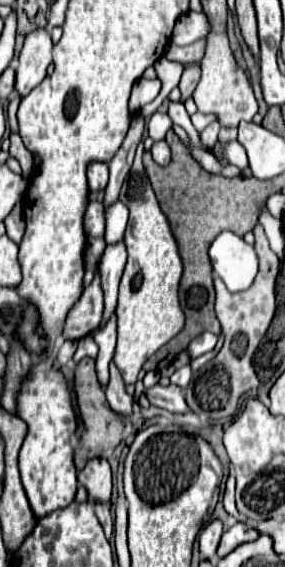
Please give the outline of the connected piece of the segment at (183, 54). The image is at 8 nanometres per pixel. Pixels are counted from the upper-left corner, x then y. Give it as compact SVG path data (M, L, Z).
M199 39L191 45L185 45L185 47L177 47L177 45L169 45L167 51L165 51L165 57L169 61L179 61L179 63L185 63L185 65L191 65L191 63L199 63L201 57L205 53L205 41Z

